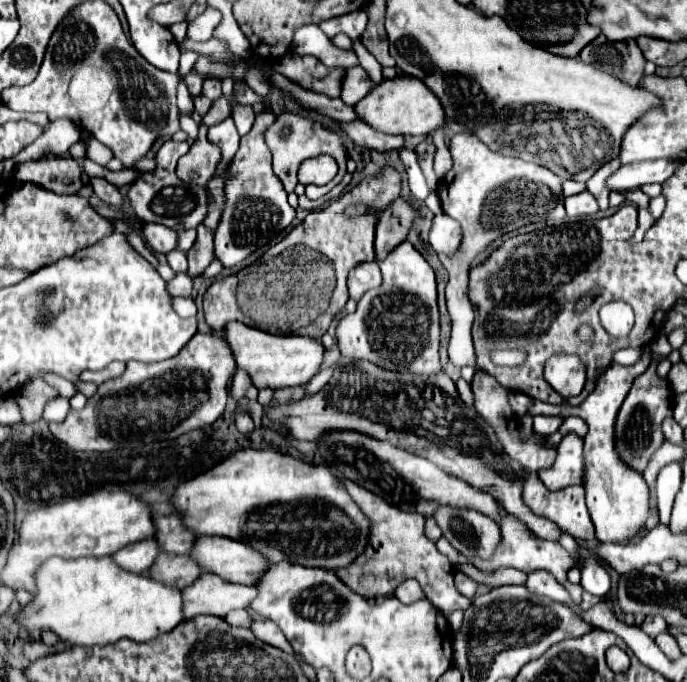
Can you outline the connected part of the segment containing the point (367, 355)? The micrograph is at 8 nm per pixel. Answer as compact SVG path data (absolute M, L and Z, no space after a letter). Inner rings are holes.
M401 242L381 264L383 282L379 288L365 292L353 314L345 314L335 328L339 352L349 358L369 360L383 370L437 374L443 372L439 362L439 308L435 272L427 260L409 244ZM377 312L385 326L377 328Z

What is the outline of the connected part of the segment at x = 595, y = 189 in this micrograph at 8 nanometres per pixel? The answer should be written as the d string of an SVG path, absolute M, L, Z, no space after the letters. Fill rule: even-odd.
M611 160L611 162L603 164L603 166L591 176L591 180L587 182L587 190L597 198L601 210L607 210L607 208L609 208L609 200L607 200L607 198L609 198L609 192L607 192L607 188L605 188L605 180L607 180L607 176L611 176L611 172L615 172L615 168L619 168L619 166L621 166L619 160Z

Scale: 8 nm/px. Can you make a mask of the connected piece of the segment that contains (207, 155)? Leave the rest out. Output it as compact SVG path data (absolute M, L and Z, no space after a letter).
M199 134L191 150L179 158L177 162L177 176L183 182L193 182L199 186L207 186L207 182L215 176L217 162L221 152L217 146L209 144L205 134Z

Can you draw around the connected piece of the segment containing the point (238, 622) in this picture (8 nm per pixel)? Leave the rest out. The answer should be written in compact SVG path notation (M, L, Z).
M231 610L227 616L225 616L225 620L231 624L231 626L249 626L249 622L251 622L251 616L249 616L249 612L247 610Z

